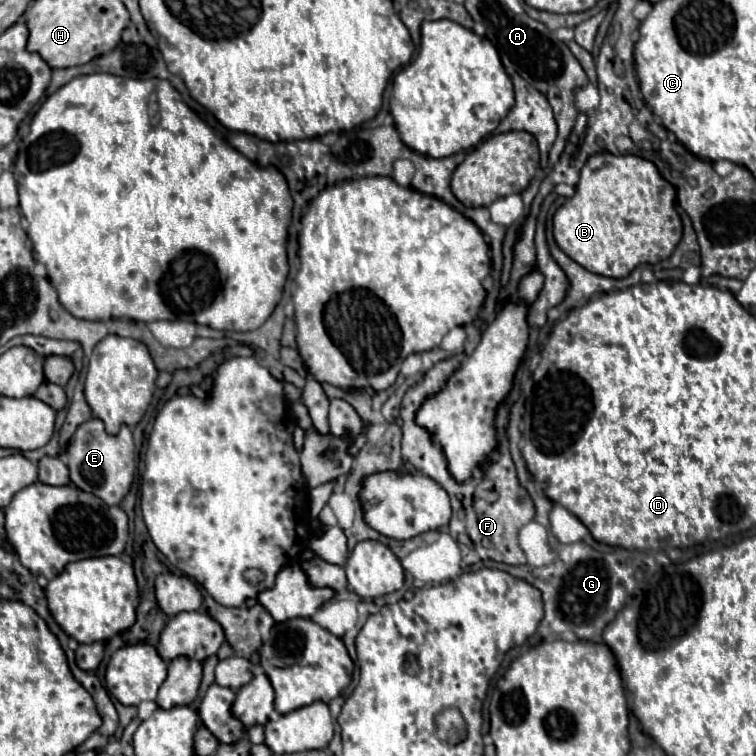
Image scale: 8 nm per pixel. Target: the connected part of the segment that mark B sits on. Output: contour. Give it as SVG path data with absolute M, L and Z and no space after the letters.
M592 155L582 167L576 195L554 213L552 233L556 245L578 265L594 271L596 275L622 279L628 277L638 265L656 265L658 261L672 255L682 237L682 221L674 209L674 201L674 187L670 187L670 183L658 175L658 169L650 161L634 155Z

